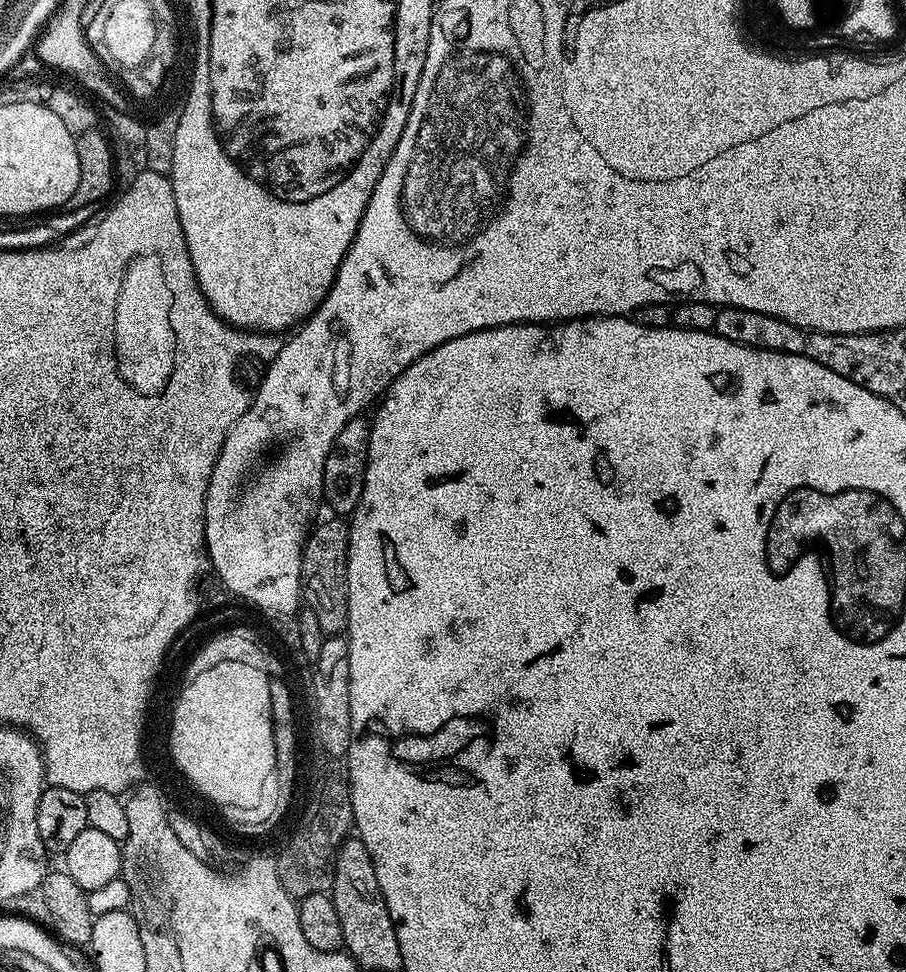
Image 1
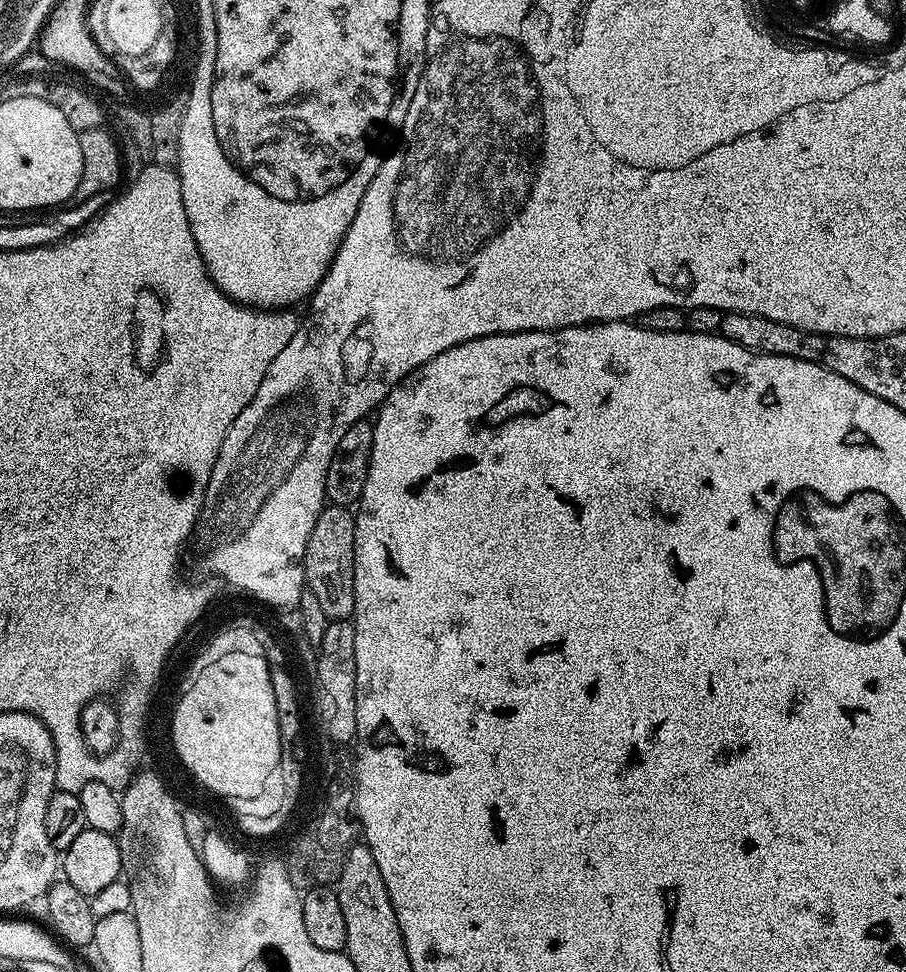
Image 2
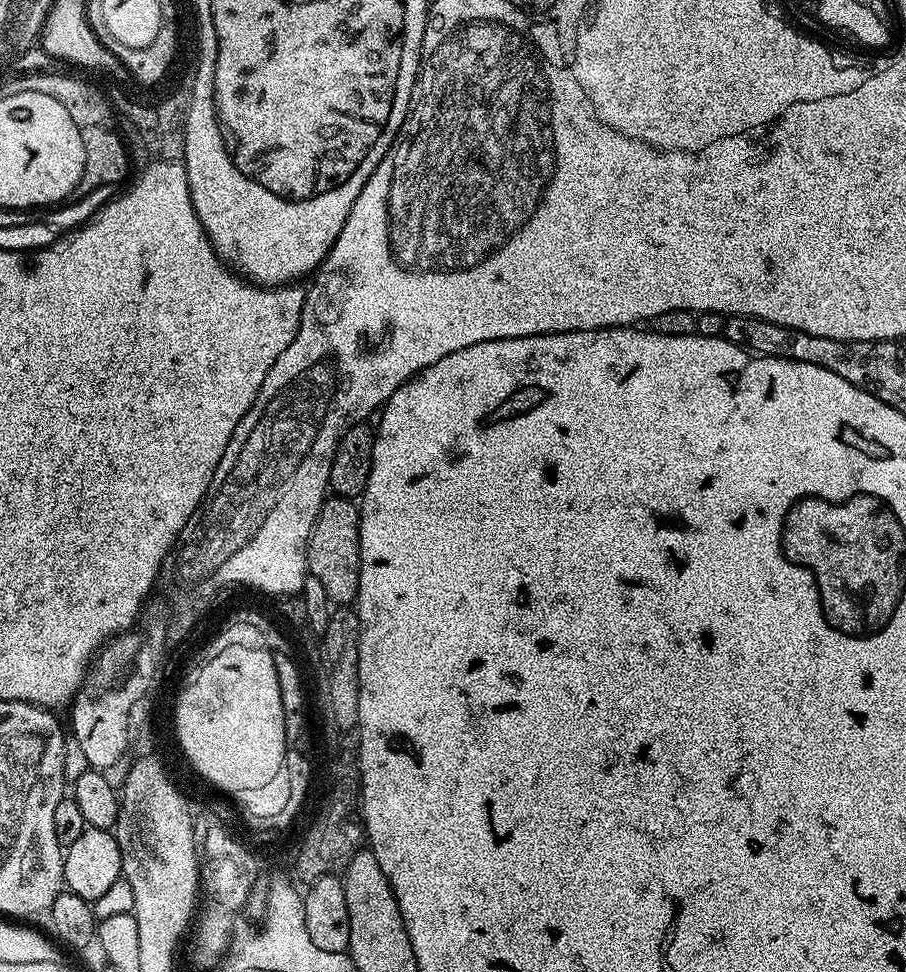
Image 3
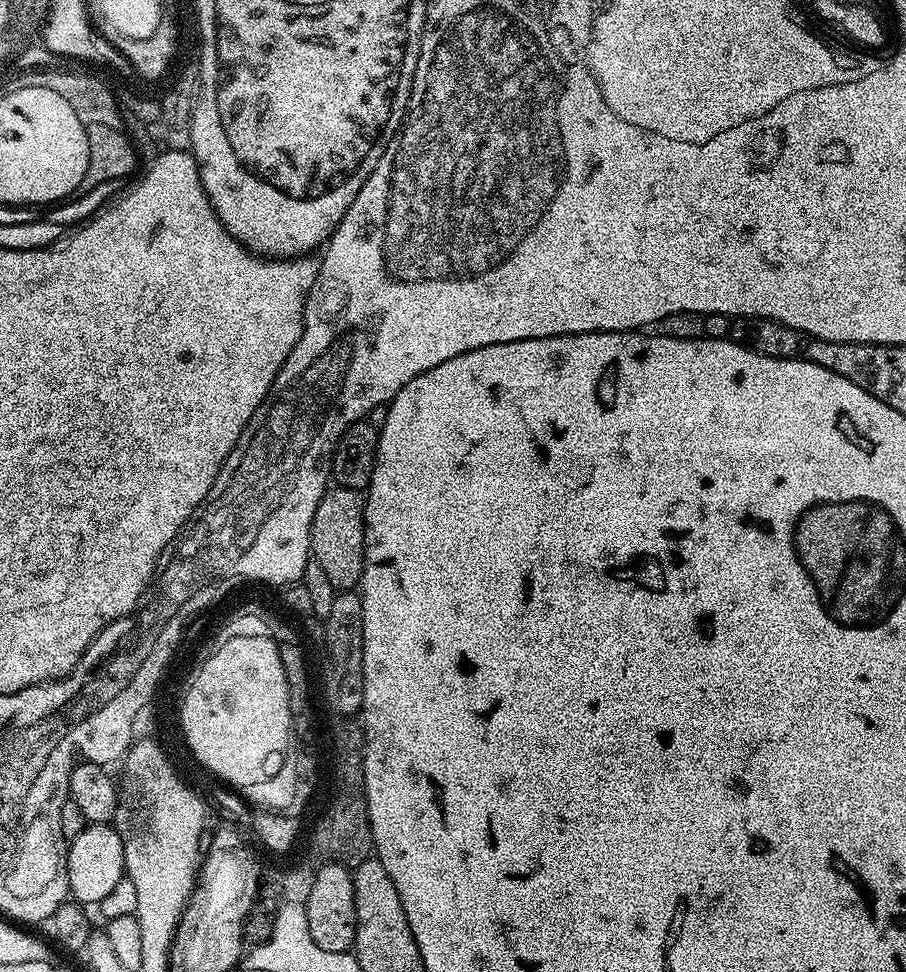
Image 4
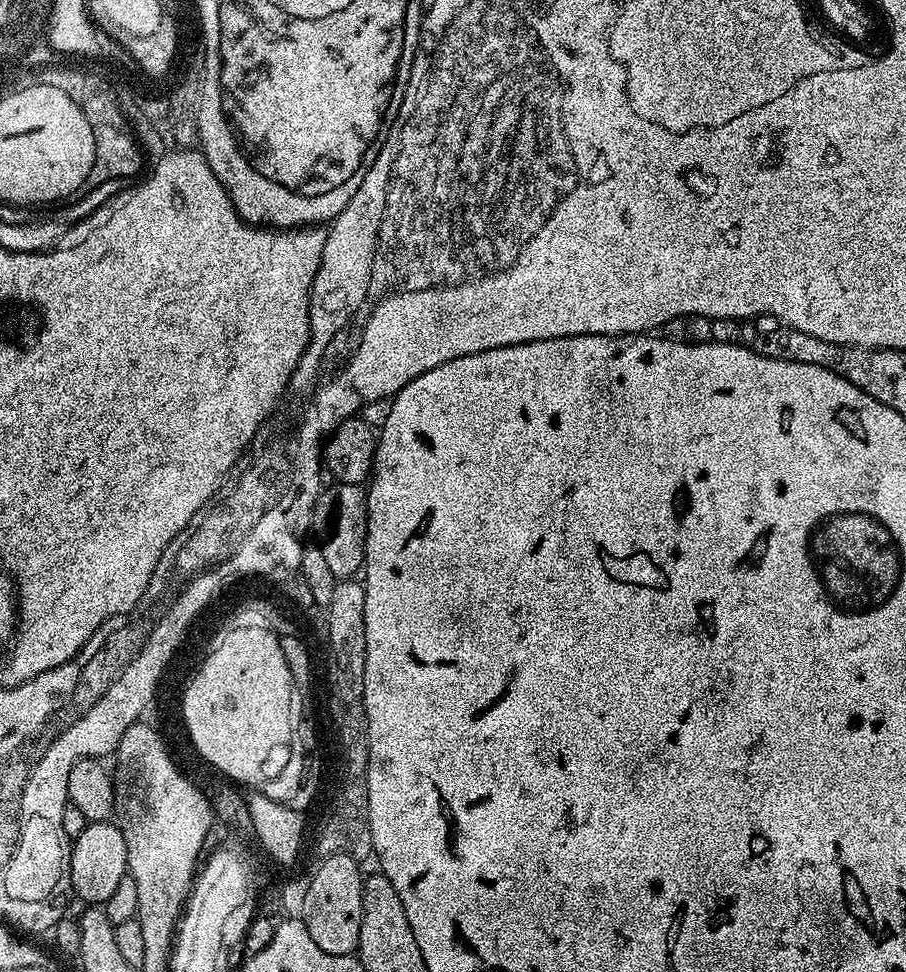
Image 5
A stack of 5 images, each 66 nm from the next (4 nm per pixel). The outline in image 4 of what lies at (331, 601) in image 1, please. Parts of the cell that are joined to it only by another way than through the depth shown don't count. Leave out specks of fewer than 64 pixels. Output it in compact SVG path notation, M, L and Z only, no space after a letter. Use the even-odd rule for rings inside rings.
M329 487L311 524L311 557L319 563L337 591L351 591L364 572L364 499L355 488Z

